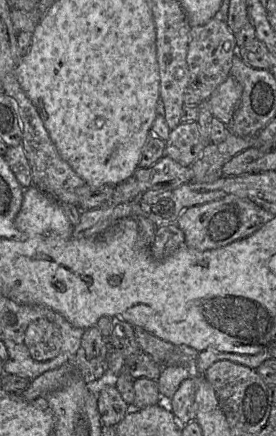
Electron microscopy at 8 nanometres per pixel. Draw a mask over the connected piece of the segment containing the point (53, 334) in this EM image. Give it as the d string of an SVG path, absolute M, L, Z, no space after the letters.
M39 318L28 325L24 342L34 360L46 362L55 358L60 352L62 335L55 323Z

